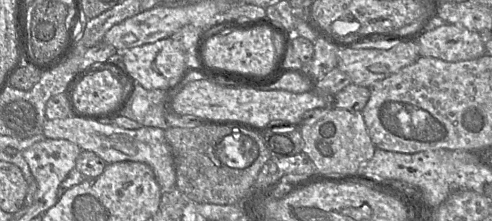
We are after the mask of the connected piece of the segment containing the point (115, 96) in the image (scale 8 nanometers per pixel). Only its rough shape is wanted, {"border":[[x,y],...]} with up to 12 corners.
{"border":[[108,70],[75,86],[75,107],[90,114],[119,111],[124,82]]}

